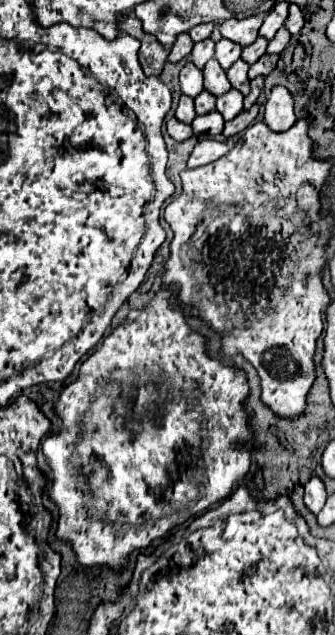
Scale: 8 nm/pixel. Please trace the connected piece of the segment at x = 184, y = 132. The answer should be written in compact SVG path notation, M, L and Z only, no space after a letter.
M170 118L168 124L166 124L166 132L170 138L174 138L176 142L184 142L192 136L192 130L190 130L190 124L176 124L176 118Z

